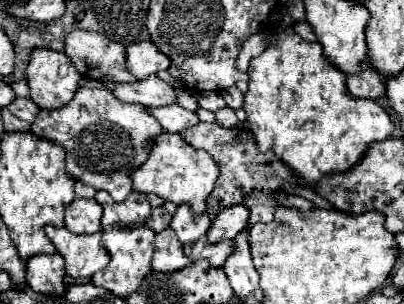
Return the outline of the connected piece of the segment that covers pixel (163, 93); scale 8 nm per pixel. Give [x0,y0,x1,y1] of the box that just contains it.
[103,75,177,107]

